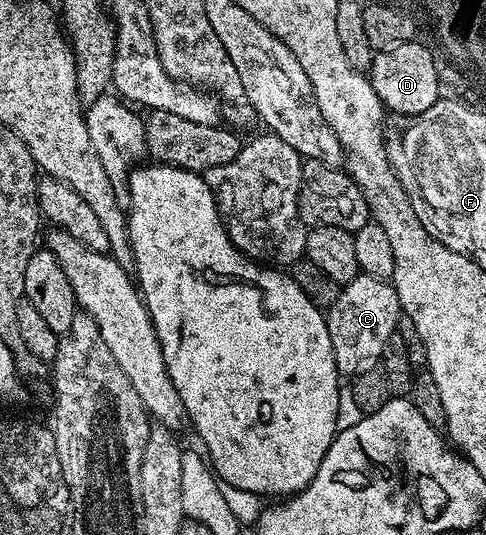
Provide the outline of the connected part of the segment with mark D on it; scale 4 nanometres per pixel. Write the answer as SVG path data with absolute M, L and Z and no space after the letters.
M418 41L401 43L386 51L378 51L372 56L367 70L367 78L375 89L379 101L386 112L397 115L420 117L424 111L437 103L439 81L437 80L437 60L434 52L429 51Z

